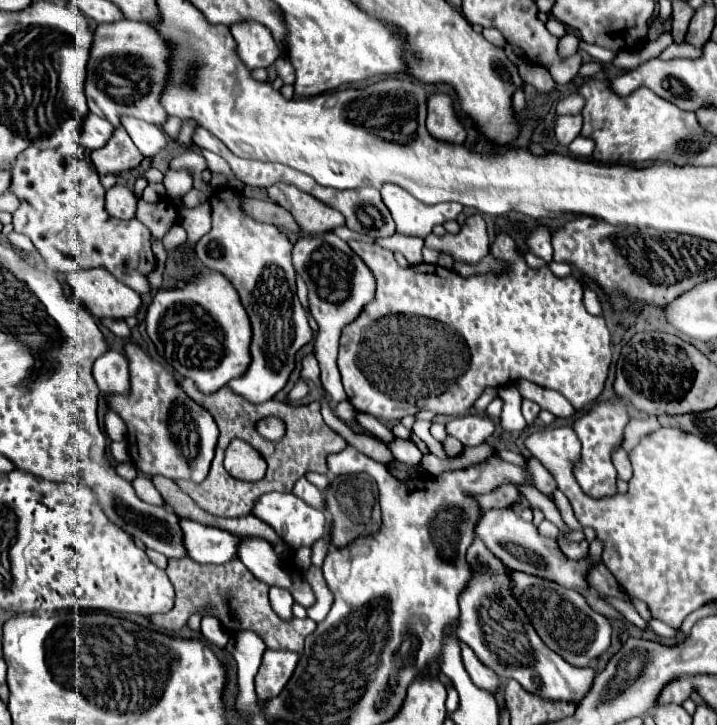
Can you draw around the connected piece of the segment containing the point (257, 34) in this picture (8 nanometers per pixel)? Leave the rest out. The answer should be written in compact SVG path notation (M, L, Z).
M235 24L231 26L231 34L237 42L237 54L249 70L269 68L281 54L271 32L267 32L267 28L263 28L261 24Z

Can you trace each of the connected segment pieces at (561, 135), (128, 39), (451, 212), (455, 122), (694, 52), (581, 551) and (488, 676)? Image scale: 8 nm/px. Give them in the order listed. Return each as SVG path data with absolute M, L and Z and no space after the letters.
M559 116L555 120L555 136L563 146L567 146L581 132L581 126L583 126L581 116Z
M123 18L123 20L117 20L117 22L99 24L93 30L93 46L91 46L91 56L89 56L89 64L87 64L85 94L87 94L89 110L93 114L109 120L115 128L119 126L121 116L133 116L133 118L145 120L149 124L161 126L167 120L167 114L159 104L159 96L161 96L161 92L165 88L167 56L169 56L167 42L145 22L125 20Z
M385 184L381 188L381 196L397 224L397 232L405 236L425 238L437 224L455 220L463 210L461 204L453 202L425 206L423 202L415 200L409 192L405 192L401 186L395 184Z
M435 94L429 98L429 116L427 116L427 130L433 138L447 142L447 144L463 144L465 128L461 126L459 118L455 116L453 102L445 94Z
M671 44L669 48L665 48L661 54L659 54L663 60L669 60L669 58L675 58L675 56L683 56L683 58L693 58L693 56L701 56L701 50L699 48L691 48L689 44Z
M561 540L559 542L563 554L569 558L569 560L587 560L589 558L589 542L567 542L567 540Z
M461 644L461 656L463 656L463 664L465 664L467 674L471 676L471 680L479 688L495 692L495 688L501 686L501 680L497 678L497 674L489 666L481 664L481 660L475 656L475 652L467 644Z

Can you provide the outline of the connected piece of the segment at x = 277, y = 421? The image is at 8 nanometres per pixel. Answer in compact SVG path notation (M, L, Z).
M275 416L261 418L255 428L265 440L271 440L271 442L277 442L285 436L285 422L281 418L275 418Z

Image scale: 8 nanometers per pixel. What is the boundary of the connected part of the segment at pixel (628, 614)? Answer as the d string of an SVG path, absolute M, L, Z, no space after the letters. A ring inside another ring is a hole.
M608 597L608 603L615 607L629 623L642 630L648 626L648 623L637 613L632 603L614 597Z

